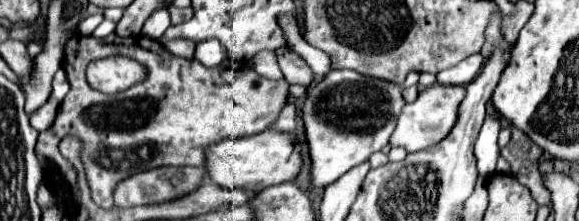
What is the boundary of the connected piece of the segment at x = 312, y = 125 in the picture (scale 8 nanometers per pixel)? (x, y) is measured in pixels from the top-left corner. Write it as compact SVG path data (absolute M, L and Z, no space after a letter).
M333 71L327 77L323 77L321 83L313 83L307 91L307 97L303 101L303 119L305 119L305 131L307 131L307 143L311 153L311 179L317 187L327 187L335 179L339 179L343 173L347 173L351 167L367 161L371 153L381 151L389 143L389 135L393 133L393 127L397 125L397 115L401 115L405 107L403 89L399 85L393 85L383 79L365 77L357 71Z

